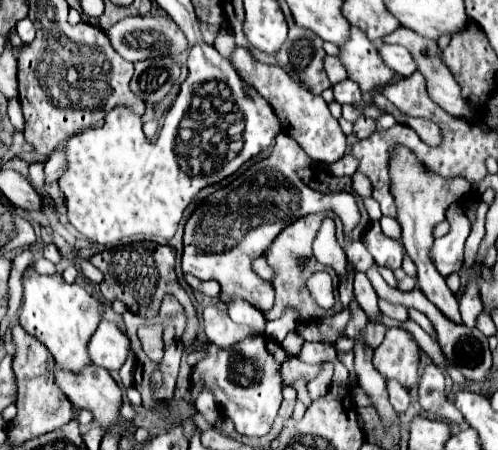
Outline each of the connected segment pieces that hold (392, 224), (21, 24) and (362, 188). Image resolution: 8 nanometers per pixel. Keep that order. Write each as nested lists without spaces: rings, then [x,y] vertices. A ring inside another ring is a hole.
[[[382,217],[380,225],[382,225],[384,235],[388,235],[392,239],[400,239],[400,223],[398,221],[392,221],[390,217]]]
[[[22,19],[22,21],[18,21],[18,25],[16,25],[16,33],[20,35],[22,43],[30,43],[30,41],[34,39],[34,25],[32,25],[32,21],[30,21],[30,19]]]
[[[352,177],[352,187],[354,187],[354,191],[356,191],[362,199],[370,197],[370,193],[372,193],[372,185],[370,185],[370,181],[368,181],[366,177]]]

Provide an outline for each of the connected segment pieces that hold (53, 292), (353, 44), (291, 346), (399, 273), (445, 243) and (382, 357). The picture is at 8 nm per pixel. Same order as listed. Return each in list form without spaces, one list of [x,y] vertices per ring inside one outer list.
[[[28,269],[28,273],[22,277],[22,287],[24,297],[20,309],[20,325],[42,345],[46,345],[56,363],[60,363],[64,369],[76,373],[84,365],[88,365],[90,359],[86,353],[86,345],[88,337],[92,337],[96,325],[102,321],[102,303],[98,303],[78,283],[68,285],[58,275],[38,275],[32,269]]]
[[[350,27],[350,37],[340,45],[338,59],[346,67],[348,77],[356,81],[362,91],[378,91],[396,75],[380,61],[376,45],[356,27]]]
[[[294,331],[294,333],[288,333],[288,335],[286,335],[286,339],[282,341],[282,347],[284,347],[284,349],[288,349],[288,353],[290,353],[290,355],[296,355],[296,353],[300,351],[302,343],[304,343],[302,335]]]
[[[396,269],[394,273],[396,273],[396,279],[400,281],[398,289],[402,289],[402,291],[412,291],[412,289],[416,287],[416,279],[410,277],[410,275],[406,275],[402,269]]]
[[[454,203],[450,209],[450,233],[436,239],[432,245],[432,263],[442,273],[442,277],[448,277],[450,273],[460,271],[464,261],[464,241],[470,233],[470,221],[466,215],[462,215],[460,205]]]
[[[388,329],[382,345],[374,349],[372,363],[386,379],[396,379],[408,389],[418,385],[420,349],[404,329]]]

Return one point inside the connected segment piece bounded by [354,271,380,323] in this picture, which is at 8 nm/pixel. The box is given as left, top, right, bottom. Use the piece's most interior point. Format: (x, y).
(365, 295)

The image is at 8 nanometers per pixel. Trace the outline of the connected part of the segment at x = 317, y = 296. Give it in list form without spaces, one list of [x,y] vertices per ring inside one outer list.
[[[316,272],[308,279],[308,291],[322,309],[334,307],[332,277],[327,272]]]

